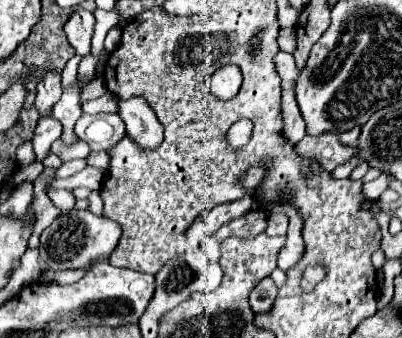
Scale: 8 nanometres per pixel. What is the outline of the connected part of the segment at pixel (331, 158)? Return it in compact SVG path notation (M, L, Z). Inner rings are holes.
M324 132L320 136L306 134L304 140L300 140L300 144L298 144L298 152L302 156L312 156L326 170L332 172L336 166L354 160L360 150L356 146L344 146L338 140L336 132Z

